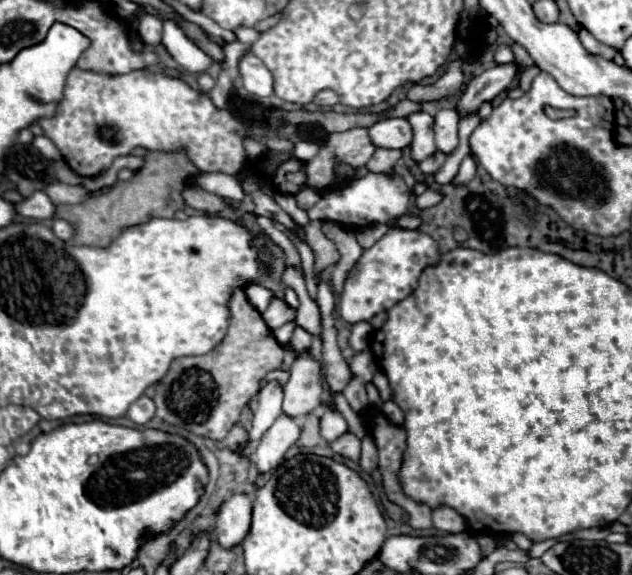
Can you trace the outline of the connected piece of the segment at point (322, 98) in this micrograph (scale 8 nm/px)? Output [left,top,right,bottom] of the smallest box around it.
[313,90,339,108]

